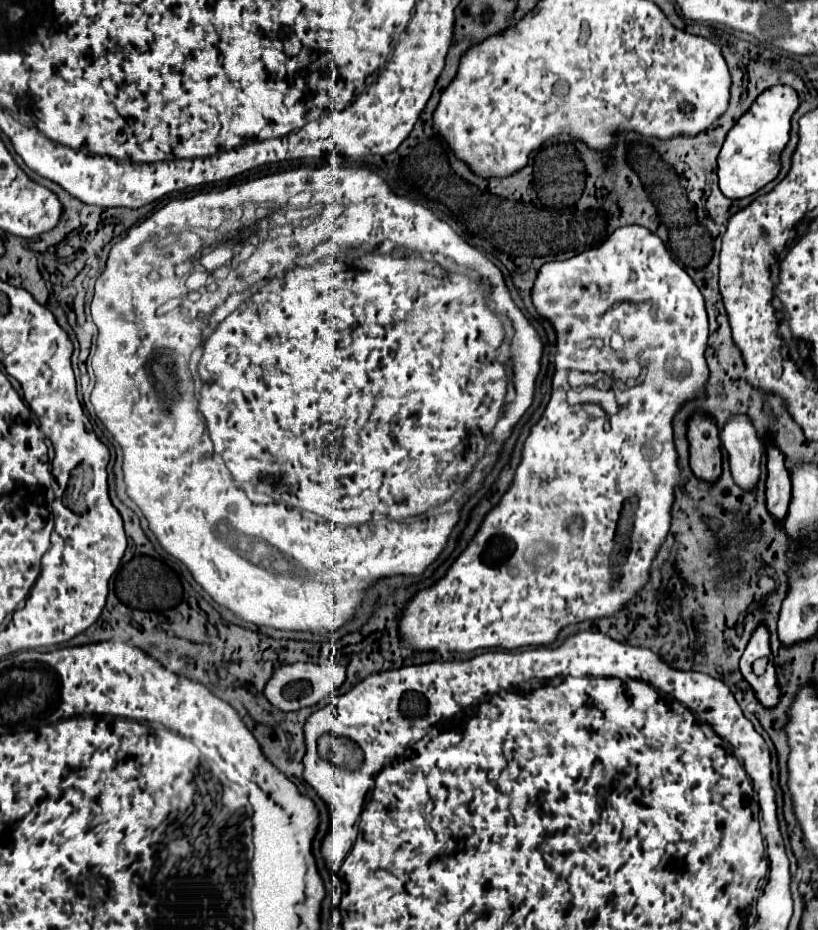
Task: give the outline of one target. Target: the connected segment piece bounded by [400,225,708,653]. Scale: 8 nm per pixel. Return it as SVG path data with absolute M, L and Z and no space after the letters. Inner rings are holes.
M630 225L630 227L620 227L616 229L602 245L588 249L568 261L552 261L546 263L540 273L538 279L534 283L532 289L532 299L534 305L540 313L544 313L544 317L554 325L556 333L558 333L558 355L556 355L555 373L552 381L552 399L542 415L542 419L532 427L530 437L524 443L524 453L522 453L522 463L516 471L516 479L513 480L509 490L502 496L498 505L492 508L484 518L484 523L480 527L480 531L476 533L476 537L471 540L468 549L454 561L452 569L448 569L446 577L440 579L434 587L420 591L410 603L408 609L404 609L404 615L400 619L400 633L402 639L406 641L406 645L410 649L424 649L424 651L440 651L440 653L468 653L468 651L476 651L476 649L492 649L492 647L500 647L500 649L518 649L518 647L528 647L528 645L550 645L556 635L560 633L562 627L572 625L572 623L580 623L586 619L600 619L600 617L608 617L614 615L618 609L622 609L622 605L630 599L636 597L636 593L648 583L650 579L650 565L656 557L656 551L660 549L660 545L664 543L666 535L668 535L668 525L670 525L670 509L672 509L672 499L674 499L674 487L678 485L678 455L674 449L674 439L672 439L672 419L678 413L680 405L690 399L690 397L698 397L704 391L704 383L708 381L708 367L704 361L704 349L706 349L706 339L708 339L708 315L704 309L704 299L702 293L698 291L698 287L694 285L694 281L688 277L688 273L670 257L666 245L656 239L654 233L650 233L644 227L638 225ZM612 333L620 333L626 341L624 349L614 353L582 353L580 343L586 339L604 339L608 343ZM576 369L583 373L604 373L608 375L612 381L620 381L622 385L626 385L626 399L622 401L622 409L618 409L616 415L606 415L606 417L592 417L584 411L582 405L570 407L568 405L566 395L568 391L564 391L564 379L568 377L568 371ZM626 503L634 503L634 519L632 519L632 527L628 533L618 533L618 525L620 525L620 517L622 517L622 509Z

